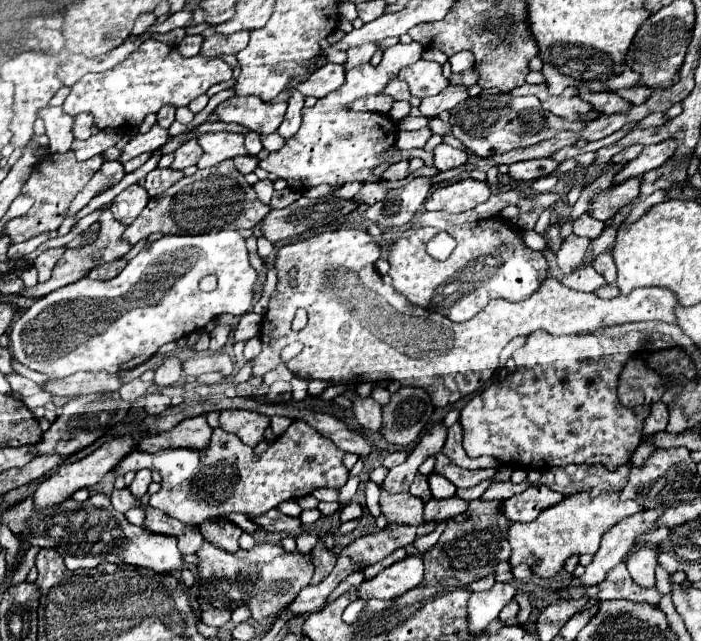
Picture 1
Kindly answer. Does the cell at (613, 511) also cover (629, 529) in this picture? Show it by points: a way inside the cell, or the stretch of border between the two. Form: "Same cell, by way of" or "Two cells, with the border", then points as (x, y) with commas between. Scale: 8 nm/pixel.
Two cells, with the border (593, 556), (599, 550), (601, 539), (607, 531), (610, 531), (627, 517), (645, 510)

